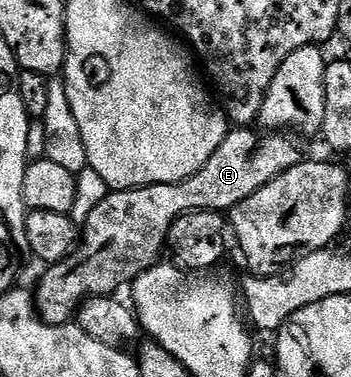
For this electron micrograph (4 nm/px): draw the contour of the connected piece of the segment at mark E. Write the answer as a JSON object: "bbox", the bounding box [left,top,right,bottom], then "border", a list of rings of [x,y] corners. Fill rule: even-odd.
{"bbox":[33,128,305,326],"border":[[[255,128],[232,129],[230,133],[228,133],[227,139],[217,148],[217,152],[213,152],[213,156],[209,156],[209,160],[205,160],[203,167],[193,176],[189,176],[180,182],[166,182],[165,184],[153,184],[152,186],[138,186],[132,190],[111,190],[110,193],[107,194],[95,208],[93,208],[93,212],[90,212],[87,222],[81,226],[81,245],[76,249],[75,253],[70,254],[65,260],[48,265],[46,269],[44,269],[47,271],[44,272],[43,279],[39,282],[39,287],[34,287],[33,297],[35,299],[35,311],[39,313],[41,321],[48,322],[54,326],[68,325],[68,323],[76,317],[79,305],[81,305],[87,298],[101,298],[114,295],[116,292],[119,292],[115,290],[121,289],[123,285],[126,287],[128,284],[133,283],[139,274],[145,273],[147,269],[158,263],[161,258],[159,253],[164,253],[167,244],[167,234],[171,230],[171,225],[173,225],[177,218],[181,218],[183,215],[189,214],[193,210],[217,210],[220,212],[234,211],[236,206],[240,206],[245,200],[249,200],[249,196],[253,196],[253,192],[265,188],[265,184],[269,184],[274,178],[281,176],[289,168],[293,168],[299,162],[304,161],[305,154],[303,154],[302,148],[299,147],[298,141],[300,141],[300,139],[298,137],[284,136],[279,132],[262,133],[263,134],[258,134],[258,132],[255,131]]]}

